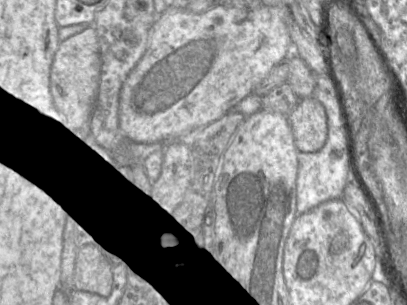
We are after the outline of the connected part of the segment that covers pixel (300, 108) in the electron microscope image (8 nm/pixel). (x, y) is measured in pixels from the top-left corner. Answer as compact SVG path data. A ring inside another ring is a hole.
M315 97L300 99L288 120L298 152L317 152L324 146L328 135L327 116Z

